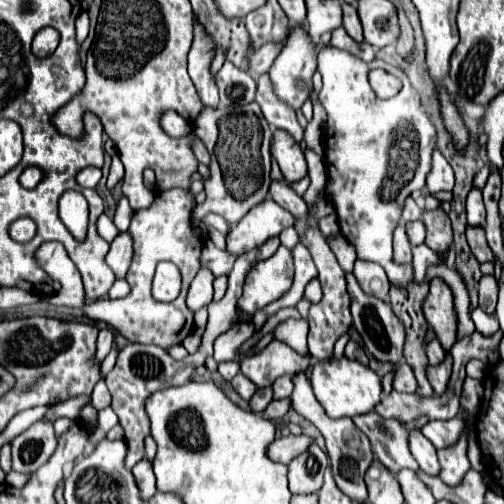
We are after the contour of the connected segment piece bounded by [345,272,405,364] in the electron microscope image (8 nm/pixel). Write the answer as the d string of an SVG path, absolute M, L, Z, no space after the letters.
M347 272L345 278L347 278L349 296L351 296L353 326L359 330L365 348L367 348L377 360L397 364L397 362L403 358L403 340L405 340L405 328L403 328L401 320L395 316L395 312L391 310L389 302L383 302L383 300L375 298L373 294L365 294L351 272Z

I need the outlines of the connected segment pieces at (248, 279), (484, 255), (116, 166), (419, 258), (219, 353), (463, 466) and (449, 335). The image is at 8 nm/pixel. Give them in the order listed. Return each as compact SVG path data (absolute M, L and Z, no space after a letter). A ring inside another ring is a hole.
M279 246L279 250L267 258L267 260L261 260L257 262L245 276L245 282L243 282L243 294L241 298L237 300L237 308L249 316L253 316L257 310L261 310L263 306L271 304L273 300L281 298L293 284L293 256L291 256L291 250L287 250L285 246Z
M467 228L467 240L479 262L495 262L495 256L493 256L491 248L487 246L483 228Z
M113 156L113 164L111 164L111 172L109 172L109 178L107 178L107 188L113 190L113 186L123 178L123 164L117 156Z
M425 244L421 246L415 246L413 248L413 280L415 282L423 282L425 276L427 276L427 268L429 266L437 266L437 264L443 264L443 256L433 252L431 248L427 248Z
M237 322L235 326L231 326L225 334L217 336L215 338L215 352L213 352L213 358L215 362L227 362L227 360L233 360L235 358L235 352L239 350L239 346L249 340L255 332L255 326L251 322Z
M463 432L453 446L437 450L437 456L441 462L439 478L449 486L457 486L463 480L463 474L471 468L467 458L467 434Z
M441 278L429 282L429 294L423 300L423 314L435 330L441 346L449 352L457 338L457 316L453 310L453 292Z

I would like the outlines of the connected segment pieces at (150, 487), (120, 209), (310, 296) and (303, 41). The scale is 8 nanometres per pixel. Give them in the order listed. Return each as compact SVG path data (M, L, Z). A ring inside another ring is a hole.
M141 460L139 464L133 466L133 476L135 476L135 482L139 486L139 492L141 492L141 498L143 500L149 500L157 488L155 488L155 474L153 474L153 466L149 460Z
M121 198L119 204L117 204L117 210L115 210L115 216L113 216L113 222L117 224L117 228L121 232L129 230L129 222L131 222L131 216L133 216L133 210L127 202L127 198Z
M313 278L313 280L305 286L305 298L307 298L311 304L315 304L315 302L321 300L321 286L319 286L319 280L317 280L317 278Z
M295 26L283 46L283 50L279 52L279 56L275 58L271 70L269 70L269 76L273 80L273 88L277 92L277 96L287 102L289 106L293 106L295 110L299 110L303 106L303 102L311 96L311 90L313 90L313 74L315 74L315 68L317 68L317 52L321 50L321 44L313 44L309 32L303 28L303 26Z

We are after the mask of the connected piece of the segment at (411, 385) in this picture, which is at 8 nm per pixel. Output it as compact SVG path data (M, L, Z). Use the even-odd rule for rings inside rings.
M403 360L399 362L399 366L395 366L395 376L393 376L393 390L397 392L409 392L413 394L417 388L417 380L413 376L411 366Z

